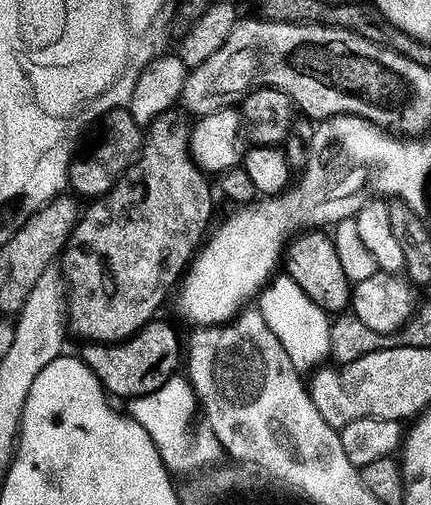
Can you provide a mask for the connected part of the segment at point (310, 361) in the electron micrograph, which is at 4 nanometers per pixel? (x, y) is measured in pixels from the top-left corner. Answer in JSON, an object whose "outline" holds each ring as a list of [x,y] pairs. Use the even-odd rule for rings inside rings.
{"outline":[[[273,277],[258,295],[258,309],[271,332],[274,332],[274,335],[282,342],[287,355],[290,356],[290,360],[299,371],[311,371],[329,357],[329,315],[322,308],[318,308],[318,304],[314,304],[310,300],[310,296],[306,296],[306,292],[302,292],[302,288],[298,288],[298,284],[294,284],[292,278]]]}

